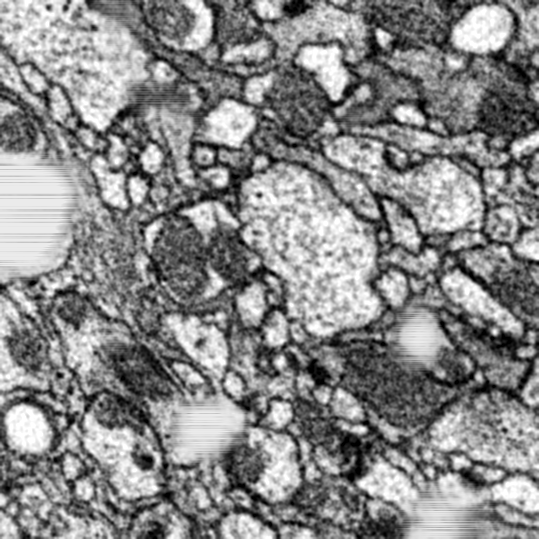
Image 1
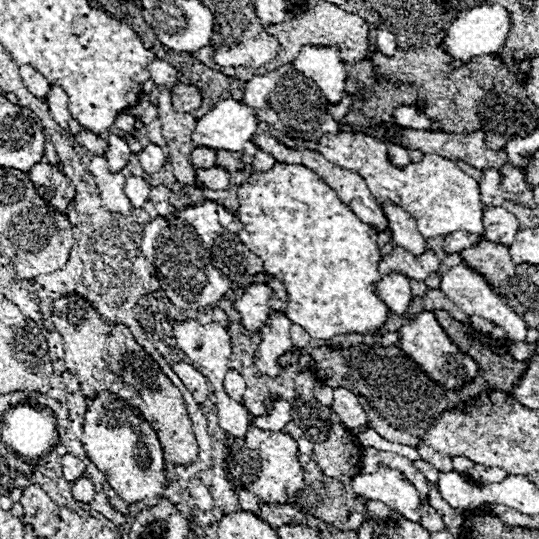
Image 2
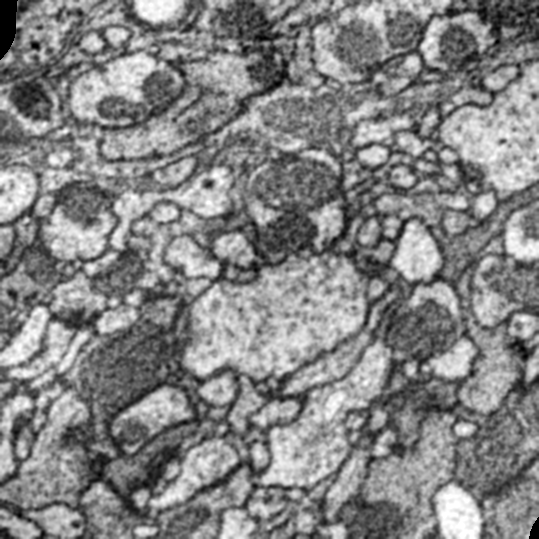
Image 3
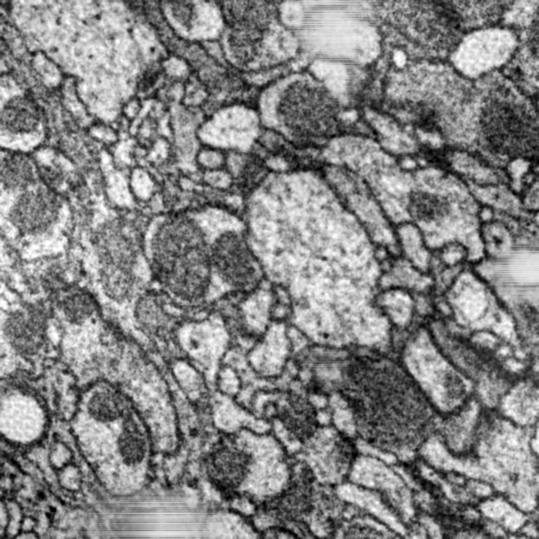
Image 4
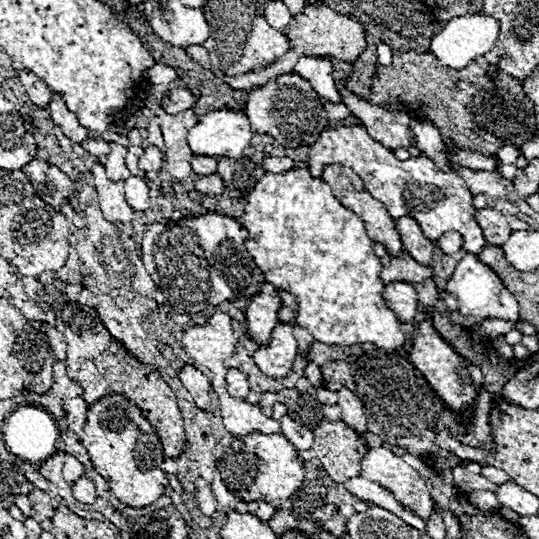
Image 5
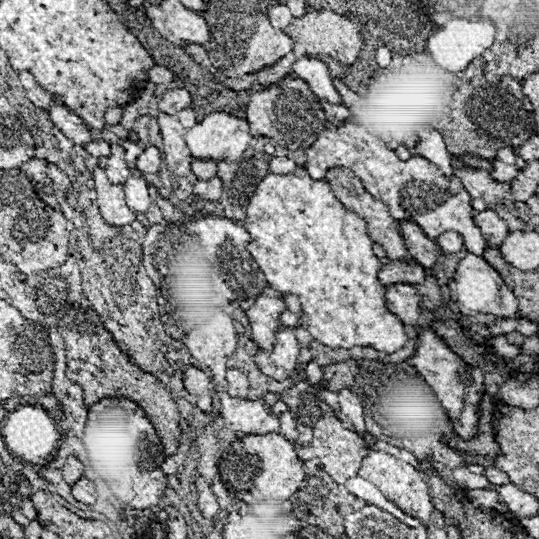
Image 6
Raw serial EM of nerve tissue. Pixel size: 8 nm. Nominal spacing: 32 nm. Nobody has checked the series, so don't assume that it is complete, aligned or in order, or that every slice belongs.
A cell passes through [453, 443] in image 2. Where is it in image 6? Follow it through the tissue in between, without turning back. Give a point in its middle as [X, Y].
[529, 455]

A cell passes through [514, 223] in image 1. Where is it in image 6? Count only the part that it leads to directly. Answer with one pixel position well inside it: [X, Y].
[493, 228]

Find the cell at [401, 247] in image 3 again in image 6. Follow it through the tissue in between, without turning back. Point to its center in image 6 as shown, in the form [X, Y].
[220, 138]

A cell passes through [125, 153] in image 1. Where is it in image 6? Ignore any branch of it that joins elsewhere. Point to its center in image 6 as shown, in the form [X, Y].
[117, 170]

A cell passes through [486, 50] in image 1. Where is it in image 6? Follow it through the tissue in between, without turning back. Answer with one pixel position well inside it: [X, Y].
[457, 44]

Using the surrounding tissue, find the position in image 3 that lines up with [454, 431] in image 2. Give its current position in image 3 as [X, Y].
[74, 417]

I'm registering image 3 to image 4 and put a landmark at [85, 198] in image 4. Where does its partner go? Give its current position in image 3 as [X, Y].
[366, 97]

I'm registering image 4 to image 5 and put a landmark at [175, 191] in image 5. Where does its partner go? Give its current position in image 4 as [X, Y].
[180, 185]

